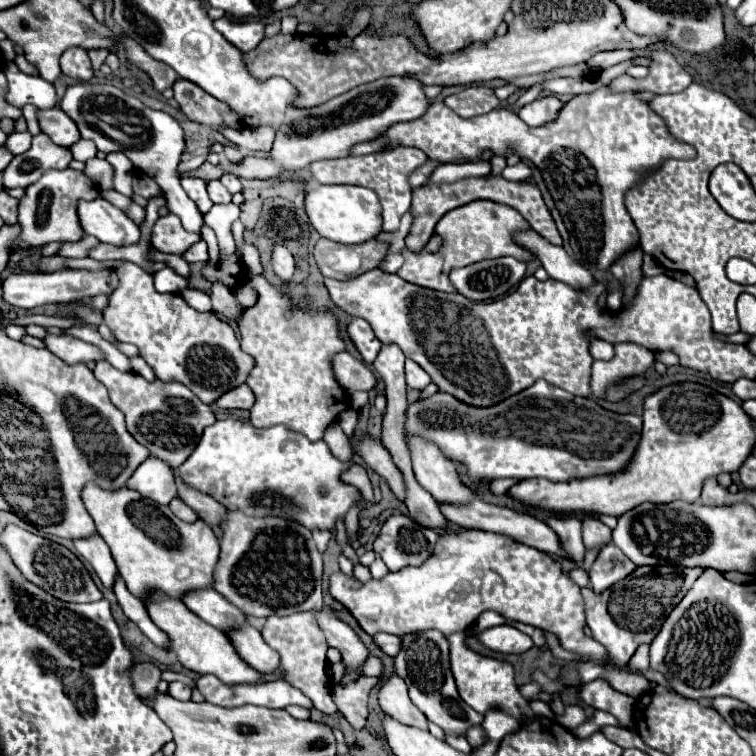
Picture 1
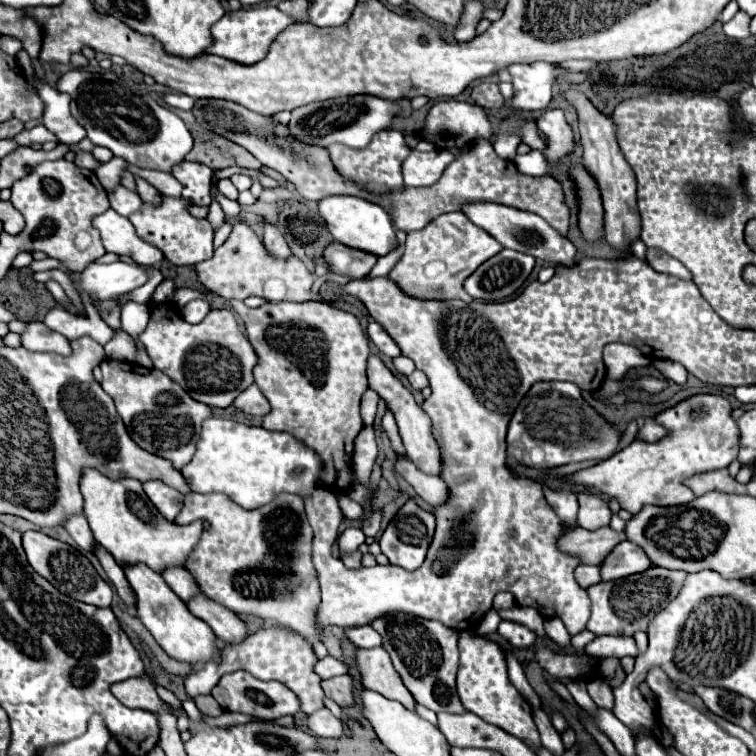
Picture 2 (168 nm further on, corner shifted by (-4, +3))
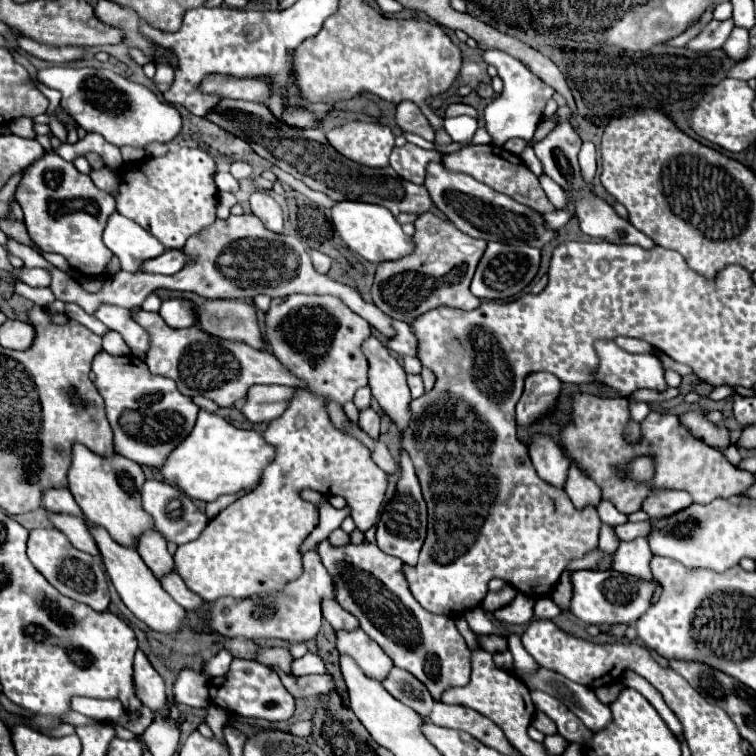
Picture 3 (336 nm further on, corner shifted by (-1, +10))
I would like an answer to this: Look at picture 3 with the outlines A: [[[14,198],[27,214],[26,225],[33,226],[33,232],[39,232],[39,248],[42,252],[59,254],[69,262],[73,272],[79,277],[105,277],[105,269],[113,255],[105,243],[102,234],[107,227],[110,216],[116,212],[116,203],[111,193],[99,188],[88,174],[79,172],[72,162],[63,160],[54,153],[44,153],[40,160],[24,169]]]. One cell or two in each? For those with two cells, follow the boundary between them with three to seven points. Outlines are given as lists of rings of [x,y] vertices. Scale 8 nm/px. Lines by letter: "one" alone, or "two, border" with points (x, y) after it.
A: one

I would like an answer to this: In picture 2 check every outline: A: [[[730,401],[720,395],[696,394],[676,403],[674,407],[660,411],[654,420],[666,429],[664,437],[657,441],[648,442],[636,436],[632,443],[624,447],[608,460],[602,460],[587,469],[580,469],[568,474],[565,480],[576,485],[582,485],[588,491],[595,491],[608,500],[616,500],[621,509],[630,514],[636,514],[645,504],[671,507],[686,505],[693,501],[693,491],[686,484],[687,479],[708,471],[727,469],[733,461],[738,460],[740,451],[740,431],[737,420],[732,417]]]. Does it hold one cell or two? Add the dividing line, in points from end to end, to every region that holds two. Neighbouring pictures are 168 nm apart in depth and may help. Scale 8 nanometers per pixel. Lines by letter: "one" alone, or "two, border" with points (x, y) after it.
A: one

